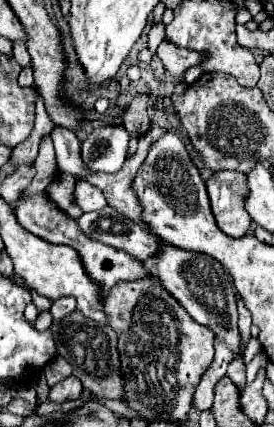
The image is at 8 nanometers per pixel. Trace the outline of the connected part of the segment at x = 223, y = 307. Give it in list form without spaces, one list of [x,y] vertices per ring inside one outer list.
[[[160,243],[160,245],[162,245],[162,253],[158,253],[158,257],[150,257],[150,261],[144,263],[146,269],[150,271],[150,275],[160,279],[162,287],[174,295],[174,299],[188,311],[188,315],[196,323],[214,331],[214,349],[216,349],[214,361],[202,375],[202,379],[196,387],[194,399],[192,399],[194,409],[206,411],[206,409],[210,409],[210,405],[214,401],[216,381],[226,375],[228,365],[242,351],[242,337],[240,337],[240,329],[238,329],[238,311],[236,311],[236,291],[232,285],[232,277],[212,257],[208,257],[204,253],[184,251],[184,249],[178,249],[172,245],[164,245],[164,243]]]

